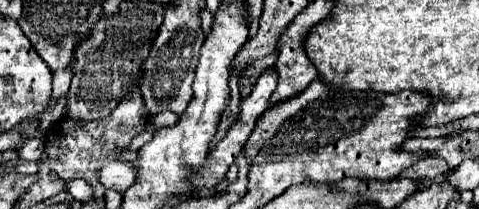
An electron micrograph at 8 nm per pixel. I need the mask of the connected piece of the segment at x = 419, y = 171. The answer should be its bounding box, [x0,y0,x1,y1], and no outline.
[399,157,449,181]

